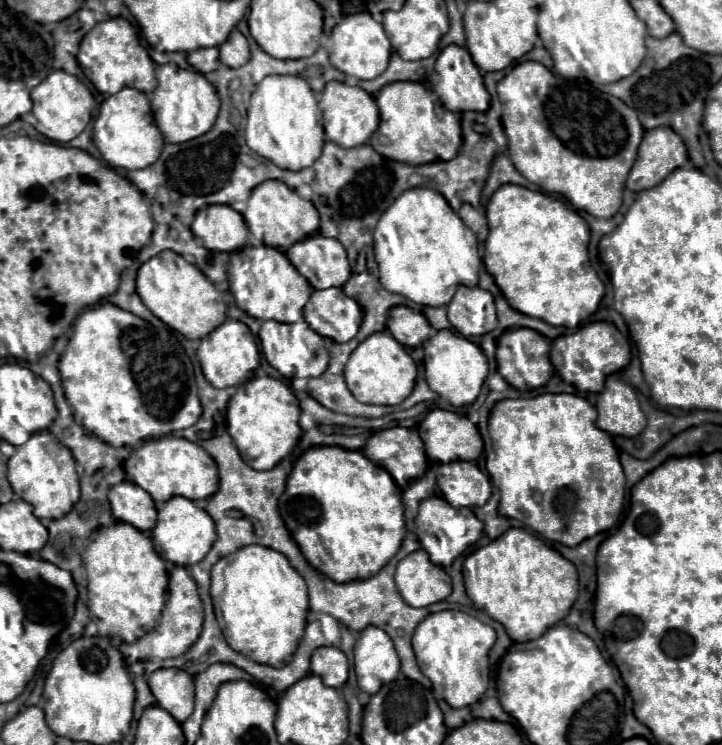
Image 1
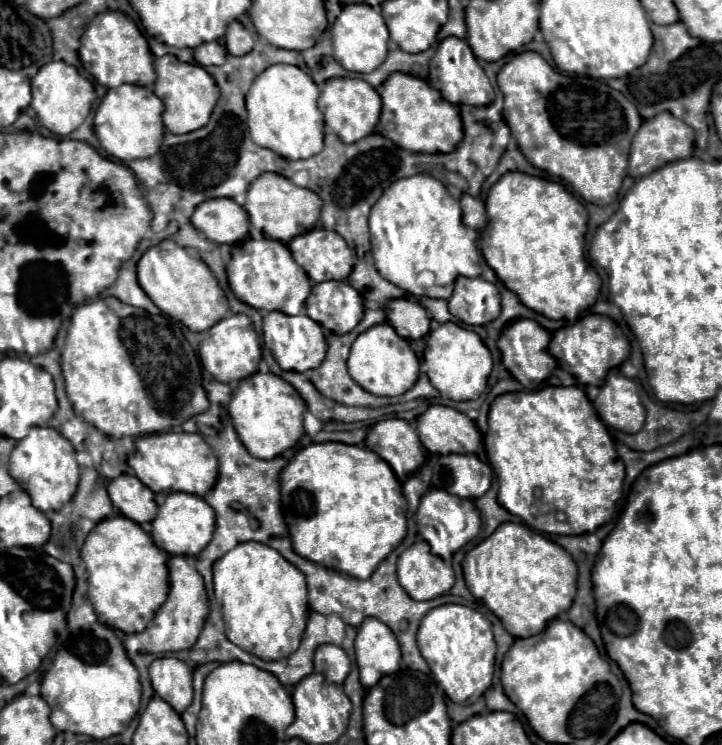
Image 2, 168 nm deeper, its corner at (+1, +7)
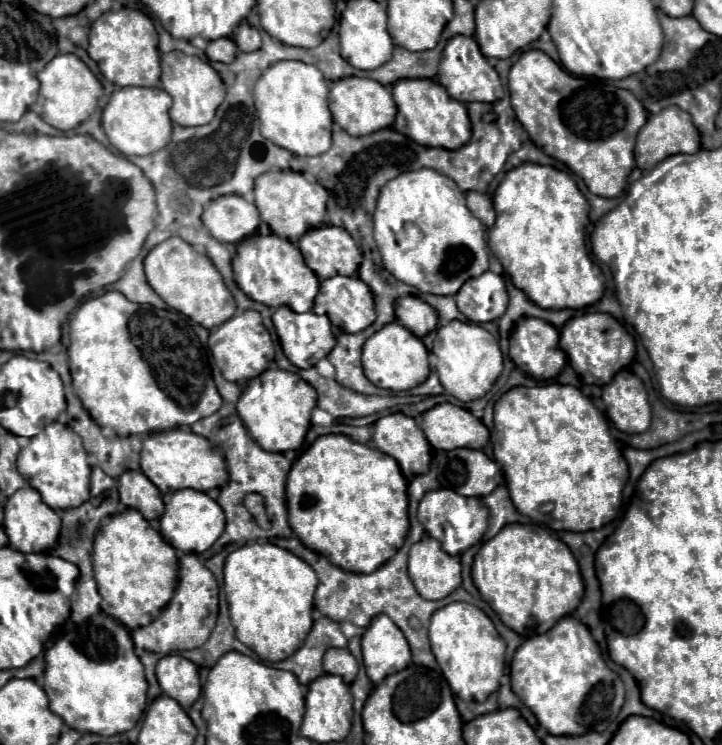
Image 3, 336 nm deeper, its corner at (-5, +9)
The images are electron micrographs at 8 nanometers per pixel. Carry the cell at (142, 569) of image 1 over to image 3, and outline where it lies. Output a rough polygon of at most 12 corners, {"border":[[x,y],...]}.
{"border":[[132,508],[98,530],[102,610],[130,630],[170,602],[178,558]]}

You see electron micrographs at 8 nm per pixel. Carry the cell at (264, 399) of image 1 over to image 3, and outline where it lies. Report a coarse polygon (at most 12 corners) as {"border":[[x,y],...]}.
{"border":[[266,370],[236,410],[268,452],[298,450],[316,392],[298,374]]}

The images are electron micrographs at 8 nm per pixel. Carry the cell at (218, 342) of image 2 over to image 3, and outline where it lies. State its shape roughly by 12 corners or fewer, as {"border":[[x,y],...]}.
{"border":[[256,310],[212,328],[208,346],[224,378],[248,382],[274,360]]}

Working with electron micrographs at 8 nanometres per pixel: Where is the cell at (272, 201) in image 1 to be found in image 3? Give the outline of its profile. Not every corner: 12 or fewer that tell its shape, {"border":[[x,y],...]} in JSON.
{"border":[[302,172],[258,176],[268,234],[298,242],[324,222],[328,192]]}

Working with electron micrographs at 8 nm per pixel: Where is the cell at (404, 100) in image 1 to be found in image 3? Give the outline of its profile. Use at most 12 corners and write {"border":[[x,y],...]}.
{"border":[[398,80],[394,130],[422,146],[470,140],[466,106],[434,80]]}

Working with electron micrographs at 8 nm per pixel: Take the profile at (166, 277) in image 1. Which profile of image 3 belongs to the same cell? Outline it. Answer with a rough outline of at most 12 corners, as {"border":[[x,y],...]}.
{"border":[[172,236],[144,260],[148,284],[204,328],[236,314],[212,260]]}

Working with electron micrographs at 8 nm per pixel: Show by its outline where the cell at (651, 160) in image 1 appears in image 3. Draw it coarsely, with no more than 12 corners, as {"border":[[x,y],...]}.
{"border":[[670,106],[648,118],[634,156],[652,170],[700,150],[690,114]]}

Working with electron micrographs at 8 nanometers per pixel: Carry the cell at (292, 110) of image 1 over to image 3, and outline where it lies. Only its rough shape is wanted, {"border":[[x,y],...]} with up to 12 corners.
{"border":[[296,60],[254,86],[262,136],[298,156],[332,144],[328,82]]}

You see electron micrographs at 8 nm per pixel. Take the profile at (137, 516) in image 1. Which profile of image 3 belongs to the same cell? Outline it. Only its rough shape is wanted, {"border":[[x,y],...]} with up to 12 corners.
{"border":[[142,472],[118,478],[120,502],[158,520],[162,494]]}

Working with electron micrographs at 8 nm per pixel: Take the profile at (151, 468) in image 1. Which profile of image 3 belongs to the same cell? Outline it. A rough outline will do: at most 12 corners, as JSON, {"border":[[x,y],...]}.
{"border":[[180,428],[144,438],[142,472],[162,492],[208,492],[228,480],[204,436]]}

